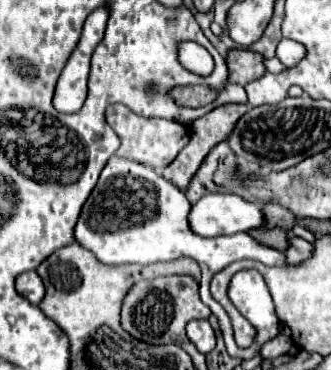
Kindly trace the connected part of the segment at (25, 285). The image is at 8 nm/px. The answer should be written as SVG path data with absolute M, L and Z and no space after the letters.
M33 270L33 272L23 272L17 276L17 292L21 296L25 296L31 304L39 304L41 298L45 296L45 286L41 282L41 276Z

